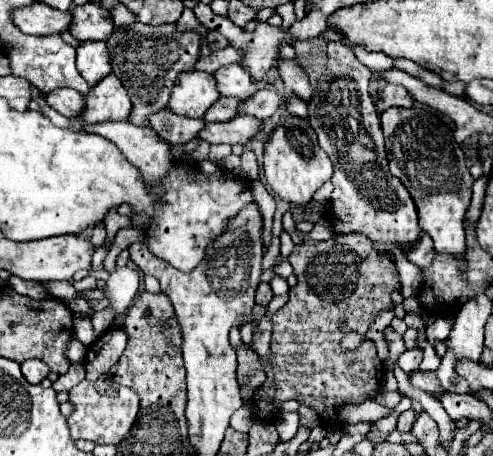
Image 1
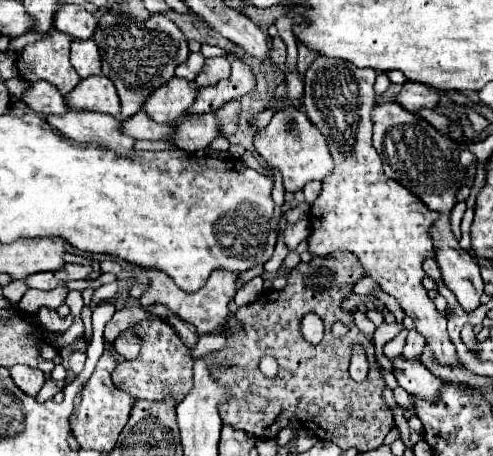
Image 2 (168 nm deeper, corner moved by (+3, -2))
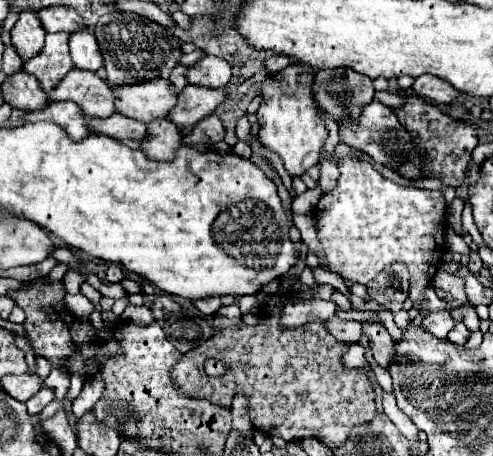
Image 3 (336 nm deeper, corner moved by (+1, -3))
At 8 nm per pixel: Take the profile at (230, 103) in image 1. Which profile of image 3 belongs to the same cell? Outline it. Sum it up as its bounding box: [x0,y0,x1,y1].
[170,86,226,132]

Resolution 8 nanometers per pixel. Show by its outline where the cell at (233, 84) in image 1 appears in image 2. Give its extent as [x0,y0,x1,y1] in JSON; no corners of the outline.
[196,57,230,87]

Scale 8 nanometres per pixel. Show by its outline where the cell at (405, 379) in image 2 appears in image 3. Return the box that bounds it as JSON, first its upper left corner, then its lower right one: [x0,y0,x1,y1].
[362,322,394,368]

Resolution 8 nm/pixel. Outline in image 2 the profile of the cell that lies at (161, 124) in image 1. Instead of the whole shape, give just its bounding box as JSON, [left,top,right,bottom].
[124,111,174,139]

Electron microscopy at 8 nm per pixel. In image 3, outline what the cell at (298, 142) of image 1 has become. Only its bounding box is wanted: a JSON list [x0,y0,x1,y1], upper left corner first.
[258,64,328,176]

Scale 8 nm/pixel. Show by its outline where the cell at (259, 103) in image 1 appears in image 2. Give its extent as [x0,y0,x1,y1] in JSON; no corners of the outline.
[216,101,240,137]

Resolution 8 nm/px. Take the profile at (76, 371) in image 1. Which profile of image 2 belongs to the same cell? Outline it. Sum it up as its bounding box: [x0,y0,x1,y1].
[36,379,66,401]

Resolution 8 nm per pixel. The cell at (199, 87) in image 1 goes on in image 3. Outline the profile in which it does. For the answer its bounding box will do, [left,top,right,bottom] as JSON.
[112,80,176,124]

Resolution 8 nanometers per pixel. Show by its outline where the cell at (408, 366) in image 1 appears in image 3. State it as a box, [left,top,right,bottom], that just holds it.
[422,310,454,338]

